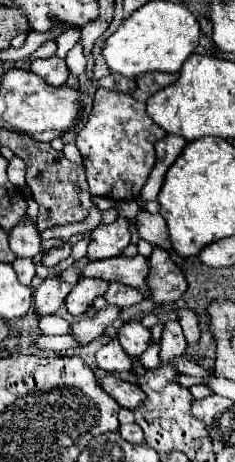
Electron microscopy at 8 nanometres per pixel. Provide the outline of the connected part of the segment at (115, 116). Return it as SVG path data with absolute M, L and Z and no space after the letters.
M142 73L136 77L134 93L108 93L98 89L94 97L94 107L88 115L84 129L76 137L76 147L84 157L86 179L90 183L90 193L94 197L110 197L114 201L136 199L152 165L156 161L154 143L166 135L146 113L146 99L176 81L176 73Z

